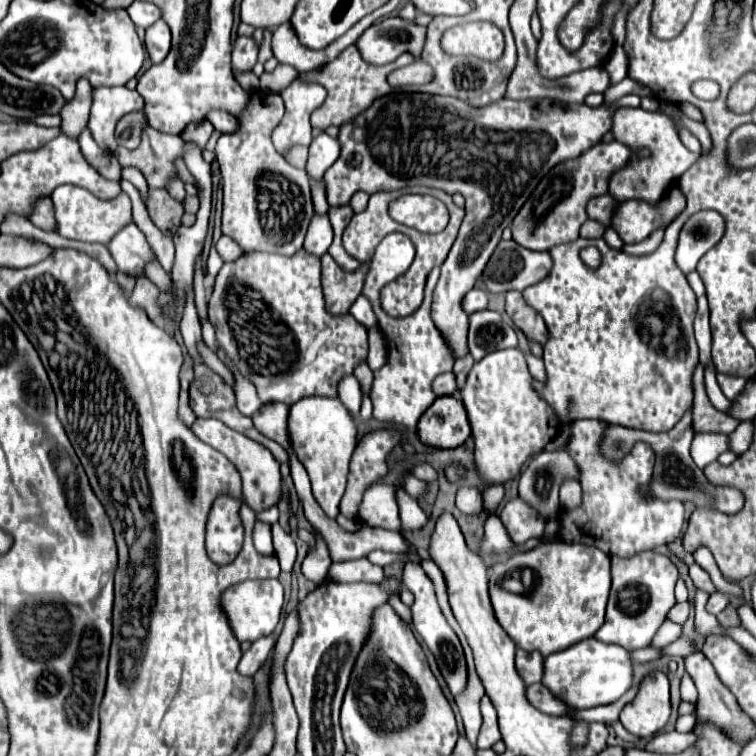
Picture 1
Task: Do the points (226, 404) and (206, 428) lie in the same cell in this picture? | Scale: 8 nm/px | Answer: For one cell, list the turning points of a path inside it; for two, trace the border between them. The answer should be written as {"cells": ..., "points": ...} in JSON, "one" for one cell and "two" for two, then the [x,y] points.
{"cells":"two","points":[[197,418],[214,418],[225,422],[234,431],[243,433],[246,437],[267,447],[272,452],[274,459],[280,464]]}

